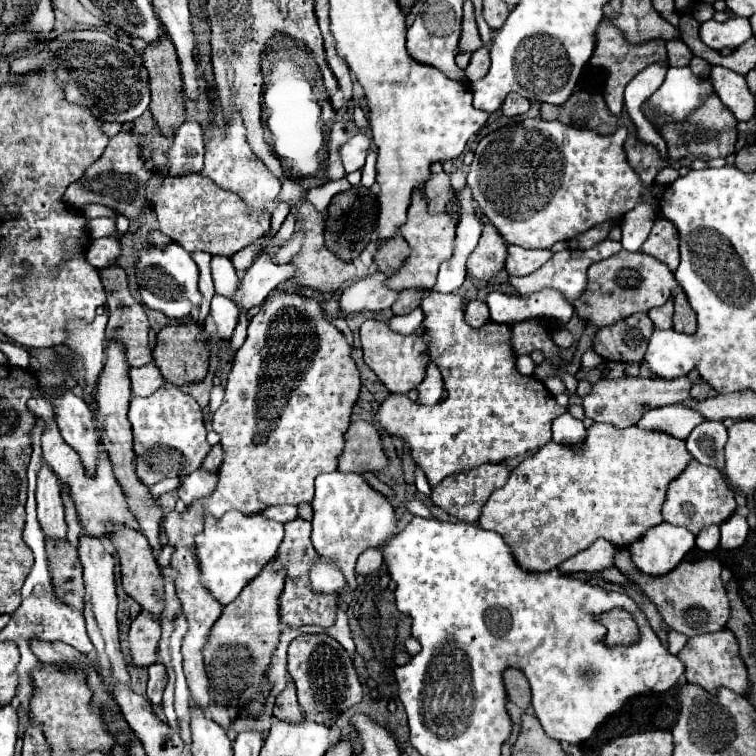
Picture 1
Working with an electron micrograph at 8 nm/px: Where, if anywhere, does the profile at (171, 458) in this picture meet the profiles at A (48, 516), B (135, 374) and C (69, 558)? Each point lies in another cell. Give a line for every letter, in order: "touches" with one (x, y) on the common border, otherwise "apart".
A: apart
B: touches (149, 394)
C: apart

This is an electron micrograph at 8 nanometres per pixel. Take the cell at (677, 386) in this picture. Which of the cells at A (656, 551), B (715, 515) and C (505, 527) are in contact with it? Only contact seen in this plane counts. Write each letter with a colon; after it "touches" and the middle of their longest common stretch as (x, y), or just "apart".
A: apart
B: apart
C: touches (613, 426)

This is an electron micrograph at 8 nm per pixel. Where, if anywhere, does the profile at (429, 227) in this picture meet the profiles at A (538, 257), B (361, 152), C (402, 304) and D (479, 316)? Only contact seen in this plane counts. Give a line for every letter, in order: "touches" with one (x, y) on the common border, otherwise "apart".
A: apart
B: apart
C: touches (414, 287)
D: apart

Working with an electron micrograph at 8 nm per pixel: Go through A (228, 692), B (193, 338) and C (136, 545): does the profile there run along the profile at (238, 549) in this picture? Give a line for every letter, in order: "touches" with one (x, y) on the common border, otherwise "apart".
A: touches (247, 584)
B: apart
C: apart

